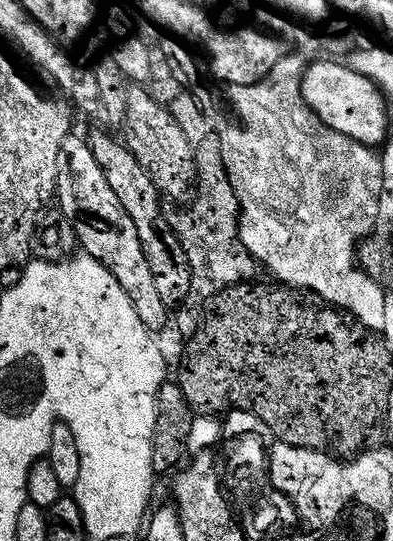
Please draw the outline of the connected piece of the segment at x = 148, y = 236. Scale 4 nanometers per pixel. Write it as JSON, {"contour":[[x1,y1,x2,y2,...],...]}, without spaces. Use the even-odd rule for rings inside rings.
{"contour":[[98,129,87,132,86,138,92,155,96,158,96,163,100,164,100,169,105,172,108,185,112,187,116,199,135,224,136,235,139,236,144,257,148,262,148,267,151,268,152,279,155,280,160,299,163,300,166,308,174,309,187,295,191,294,191,265,188,263,187,252,184,251,178,236,170,226,169,218,165,211,164,213,162,211,161,192,121,140,116,141,106,132]]}

